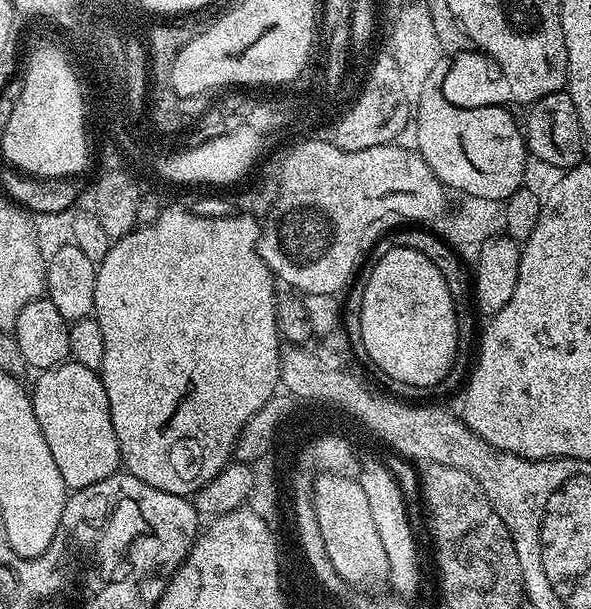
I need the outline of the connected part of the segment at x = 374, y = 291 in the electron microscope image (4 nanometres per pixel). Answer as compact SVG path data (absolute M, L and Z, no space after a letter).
M388 247L389 250L371 268L367 285L361 288L361 310L357 327L359 340L367 351L367 356L395 384L404 384L408 390L415 388L435 388L451 372L455 355L459 352L461 325L455 312L455 303L441 278L441 270L425 258L416 248Z

